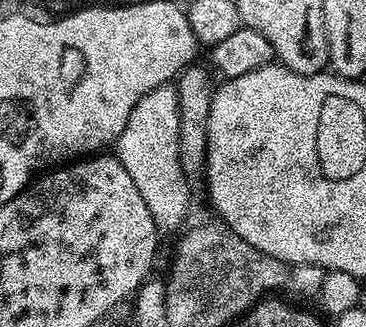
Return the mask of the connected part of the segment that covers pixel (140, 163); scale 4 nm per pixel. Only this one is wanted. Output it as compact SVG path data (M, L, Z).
M170 83L145 94L145 98L133 106L133 114L129 114L129 122L125 122L125 130L119 135L118 148L117 158L121 166L125 166L129 178L133 178L137 190L141 190L141 198L145 198L145 206L149 206L149 214L153 214L156 225L171 228L185 219L187 207L191 204L191 188L187 185L188 173L179 157L179 93Z

